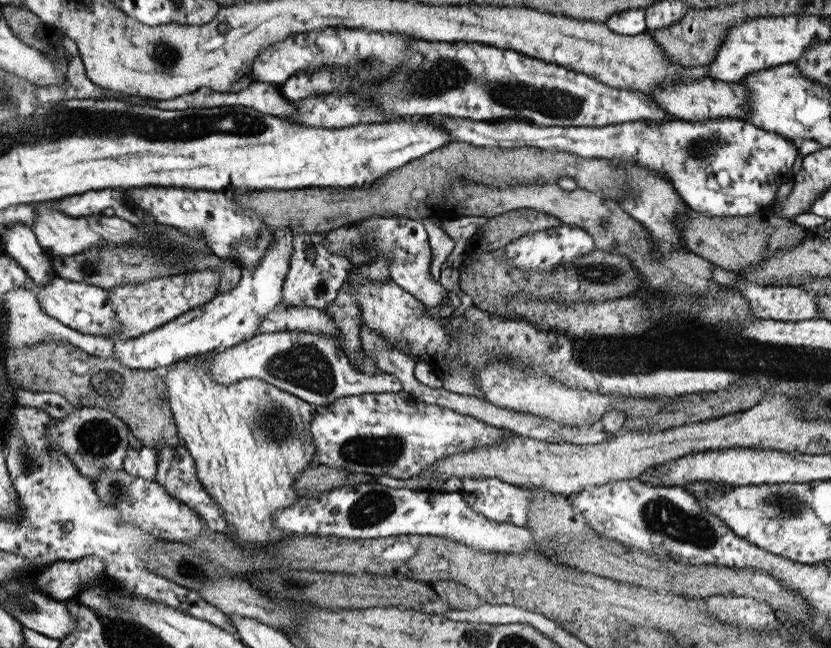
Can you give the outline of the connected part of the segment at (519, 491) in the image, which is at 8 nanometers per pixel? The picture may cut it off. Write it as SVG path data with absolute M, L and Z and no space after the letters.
M462 477L459 492L471 510L493 522L524 527L528 520L532 489L517 487L495 478Z

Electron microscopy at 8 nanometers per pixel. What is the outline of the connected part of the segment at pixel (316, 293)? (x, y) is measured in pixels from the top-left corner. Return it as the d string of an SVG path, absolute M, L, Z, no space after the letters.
M326 232L295 234L290 266L283 282L284 308L302 306L325 311L336 300L339 290L347 282L352 264L346 257L330 252L325 240Z

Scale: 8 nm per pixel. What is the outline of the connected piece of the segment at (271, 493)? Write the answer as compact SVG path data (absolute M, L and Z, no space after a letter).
M208 352L204 354L198 354L195 356L189 356L188 359L178 361L175 364L175 368L168 372L166 376L162 378L167 386L167 395L169 396L169 405L173 414L173 419L177 425L177 432L182 440L184 447L189 451L191 457L195 462L195 469L197 472L198 480L202 483L204 490L215 500L219 507L221 508L221 514L225 518L225 522L235 528L235 532L230 533L232 537L246 548L251 548L251 546L275 546L286 536L286 532L275 527L273 524L273 515L277 510L282 510L283 508L288 508L293 504L297 504L300 497L298 493L294 490L294 483L296 477L308 466L318 465L315 459L314 450L314 440L310 434L309 426L311 417L318 411L316 406L308 404L306 401L294 396L293 394L287 393L282 389L276 388L273 384L268 384L264 380L259 379L243 379L236 381L232 384L218 384L212 379L210 371L208 368L212 366L212 358L214 352Z

